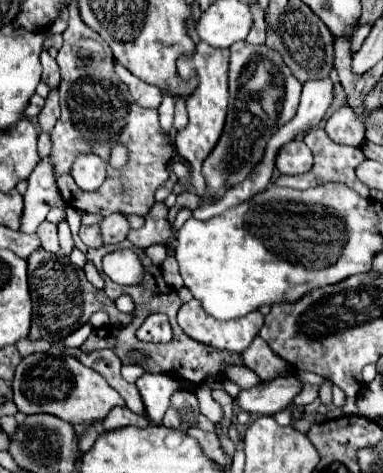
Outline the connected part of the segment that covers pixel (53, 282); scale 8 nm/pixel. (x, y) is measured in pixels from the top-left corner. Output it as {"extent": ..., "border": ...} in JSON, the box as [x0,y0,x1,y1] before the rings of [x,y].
{"extent":[29,249,133,343],"border":[[[43,249],[35,251],[29,259],[29,291],[33,301],[33,323],[29,339],[47,339],[49,343],[57,343],[77,331],[81,325],[89,321],[95,311],[105,311],[111,317],[111,325],[127,325],[133,315],[119,313],[115,303],[99,289],[95,289],[87,279],[83,269],[75,267],[67,257],[47,253]]]}

